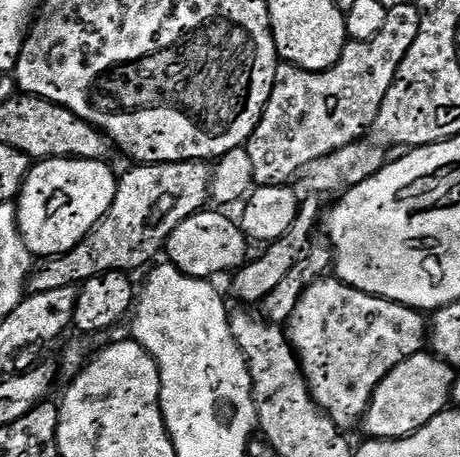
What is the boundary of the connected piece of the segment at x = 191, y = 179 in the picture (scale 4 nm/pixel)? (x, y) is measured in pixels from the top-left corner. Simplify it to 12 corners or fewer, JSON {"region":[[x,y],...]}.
{"region":[[209,162],[121,172],[106,216],[34,291],[134,273],[207,206]]}

